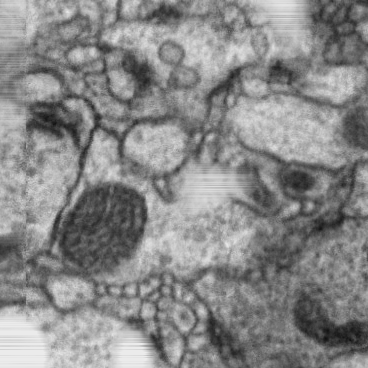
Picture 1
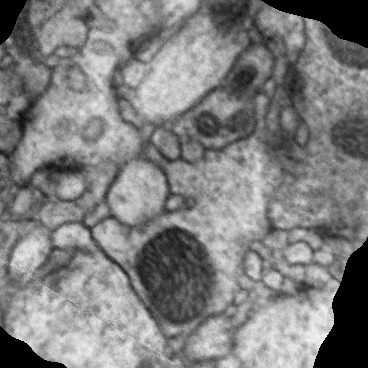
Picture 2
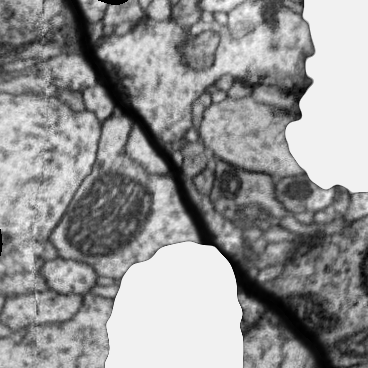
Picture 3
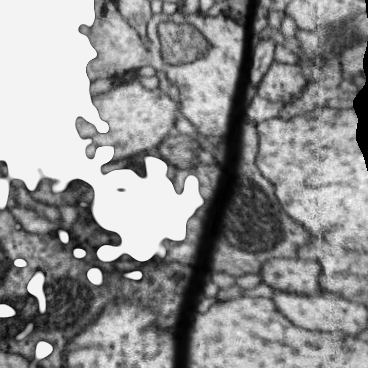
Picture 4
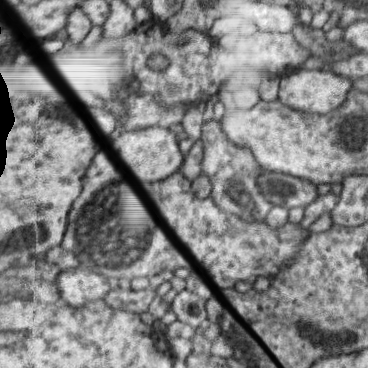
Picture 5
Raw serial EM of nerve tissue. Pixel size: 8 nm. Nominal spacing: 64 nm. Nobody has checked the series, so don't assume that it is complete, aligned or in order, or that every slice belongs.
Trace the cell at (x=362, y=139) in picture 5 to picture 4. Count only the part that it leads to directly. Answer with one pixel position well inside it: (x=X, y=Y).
(x=113, y=126)

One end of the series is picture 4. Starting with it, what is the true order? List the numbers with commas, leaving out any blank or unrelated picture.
4, 3, 2, 1, 5

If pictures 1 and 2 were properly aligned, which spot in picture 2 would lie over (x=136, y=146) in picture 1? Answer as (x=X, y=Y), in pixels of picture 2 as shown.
(x=127, y=206)

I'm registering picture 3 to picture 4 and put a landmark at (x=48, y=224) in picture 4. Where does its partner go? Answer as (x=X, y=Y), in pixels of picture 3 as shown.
(x=330, y=229)

